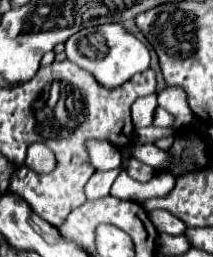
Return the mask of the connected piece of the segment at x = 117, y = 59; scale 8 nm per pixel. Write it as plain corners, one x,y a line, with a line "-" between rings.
111,23
111,25
99,25
99,27
87,27
75,35
71,35
65,43
65,53
67,59
79,65
81,69
89,71
95,81
107,89
123,85
127,79
131,79
135,73
141,73
149,69
149,51
147,47
127,33
123,25

